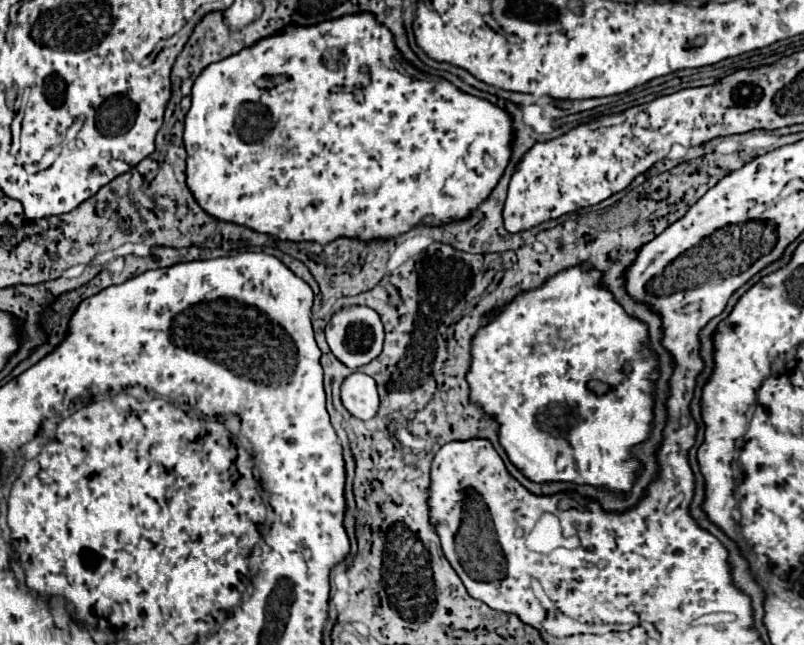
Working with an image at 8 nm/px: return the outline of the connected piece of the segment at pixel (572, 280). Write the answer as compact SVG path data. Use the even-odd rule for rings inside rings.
M570 268L564 270L552 278L546 280L544 286L538 290L530 290L526 294L516 296L506 308L498 310L488 326L478 330L472 342L472 366L470 374L466 376L470 382L470 398L472 402L482 404L482 408L496 416L500 422L500 444L506 448L510 460L534 482L550 482L550 480L562 480L562 482L576 482L576 484L594 484L594 486L606 486L610 490L628 492L632 486L632 480L638 470L638 462L630 456L630 448L634 444L644 440L650 432L652 422L652 394L646 394L644 384L644 370L656 370L656 358L648 350L648 330L642 322L630 318L620 304L614 302L612 294L598 286L600 284L600 272L598 270L584 270L584 268Z

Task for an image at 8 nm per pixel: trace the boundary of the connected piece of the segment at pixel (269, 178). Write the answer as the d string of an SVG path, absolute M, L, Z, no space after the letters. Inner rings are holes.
M358 12L358 14L340 16L334 20L324 20L314 26L290 24L278 34L260 38L258 44L242 48L242 52L238 52L234 56L228 56L220 62L208 64L200 72L200 76L196 78L196 82L192 86L192 106L190 106L186 120L184 120L184 144L186 144L186 152L188 152L188 158L186 158L188 188L192 190L198 206L206 214L210 214L212 218L240 224L240 226L248 226L256 232L276 236L278 240L292 240L292 242L308 240L308 242L318 242L318 244L334 242L338 238L390 240L390 238L396 238L396 236L408 232L410 228L414 228L418 224L442 226L446 222L470 218L470 214L492 194L494 186L500 182L500 178L510 162L512 140L514 140L512 116L500 106L496 110L496 106L484 98L476 98L472 94L458 90L448 80L416 80L416 78L410 78L408 74L398 72L392 64L394 56L400 56L400 50L394 44L394 34L390 32L390 28L386 24L380 24L372 12ZM364 64L367 64L370 71L368 72L368 84L366 84L366 76L360 72L360 66L364 66ZM272 72L274 72L274 76L284 76L278 86L258 88L258 84L254 84L260 76L272 74ZM244 110L248 110L250 120L244 118L246 116ZM260 122L262 124L266 122L268 132L260 130ZM486 156L494 156L492 168L486 164ZM288 172L292 172L292 176L296 174L296 178L294 178L296 182L292 180L292 188L288 184L288 176L290 176Z

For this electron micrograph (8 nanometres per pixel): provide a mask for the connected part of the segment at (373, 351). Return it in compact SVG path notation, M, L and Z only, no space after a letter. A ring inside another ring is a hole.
M350 306L342 308L332 316L332 320L326 326L326 340L332 350L332 354L348 368L358 368L364 364L370 364L384 346L384 326L380 316L368 308L368 306Z

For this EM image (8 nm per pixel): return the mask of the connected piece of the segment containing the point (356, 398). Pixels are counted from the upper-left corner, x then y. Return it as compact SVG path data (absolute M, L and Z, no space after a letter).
M360 372L350 374L342 384L342 404L352 416L360 420L374 418L380 408L380 398L374 378Z

